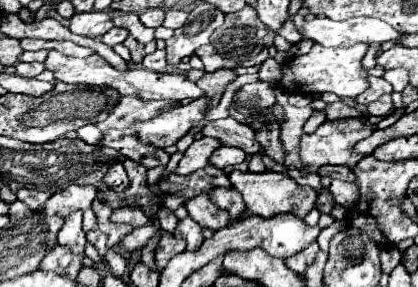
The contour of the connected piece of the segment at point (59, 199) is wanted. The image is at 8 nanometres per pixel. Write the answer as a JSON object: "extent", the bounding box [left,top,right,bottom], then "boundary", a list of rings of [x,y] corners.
{"extent":[38,183,96,231],"boundary":[[[70,183],[68,187],[56,191],[42,205],[42,209],[38,213],[66,217],[72,211],[82,211],[84,213],[84,231],[92,231],[92,229],[96,229],[96,215],[92,211],[94,197],[96,197],[96,187]]]}

